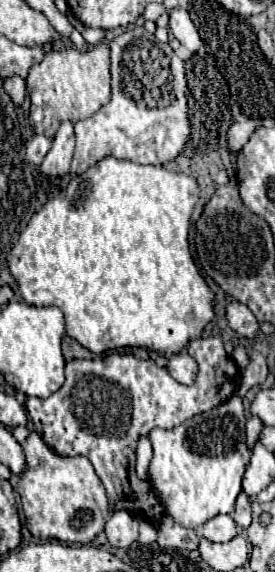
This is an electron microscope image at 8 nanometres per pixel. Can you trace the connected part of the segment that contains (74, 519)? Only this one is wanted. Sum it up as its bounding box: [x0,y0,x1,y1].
[17,432,109,542]

